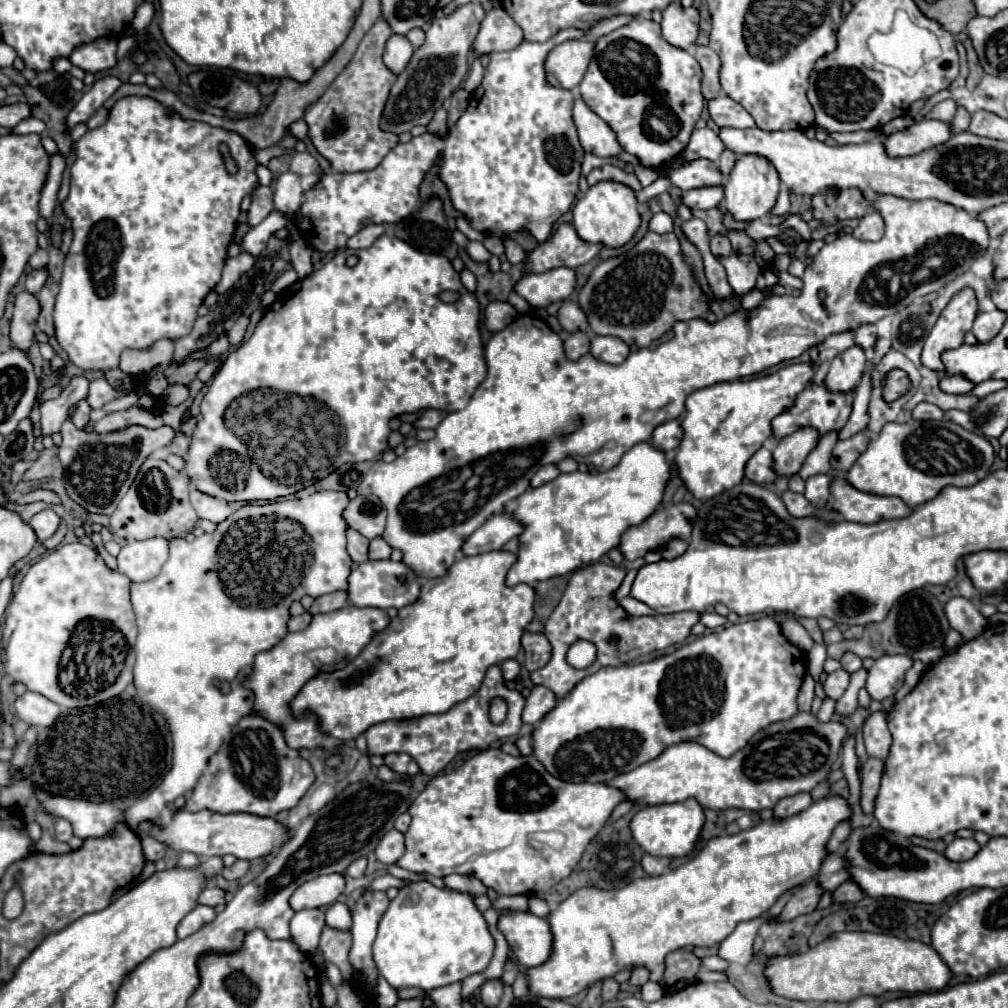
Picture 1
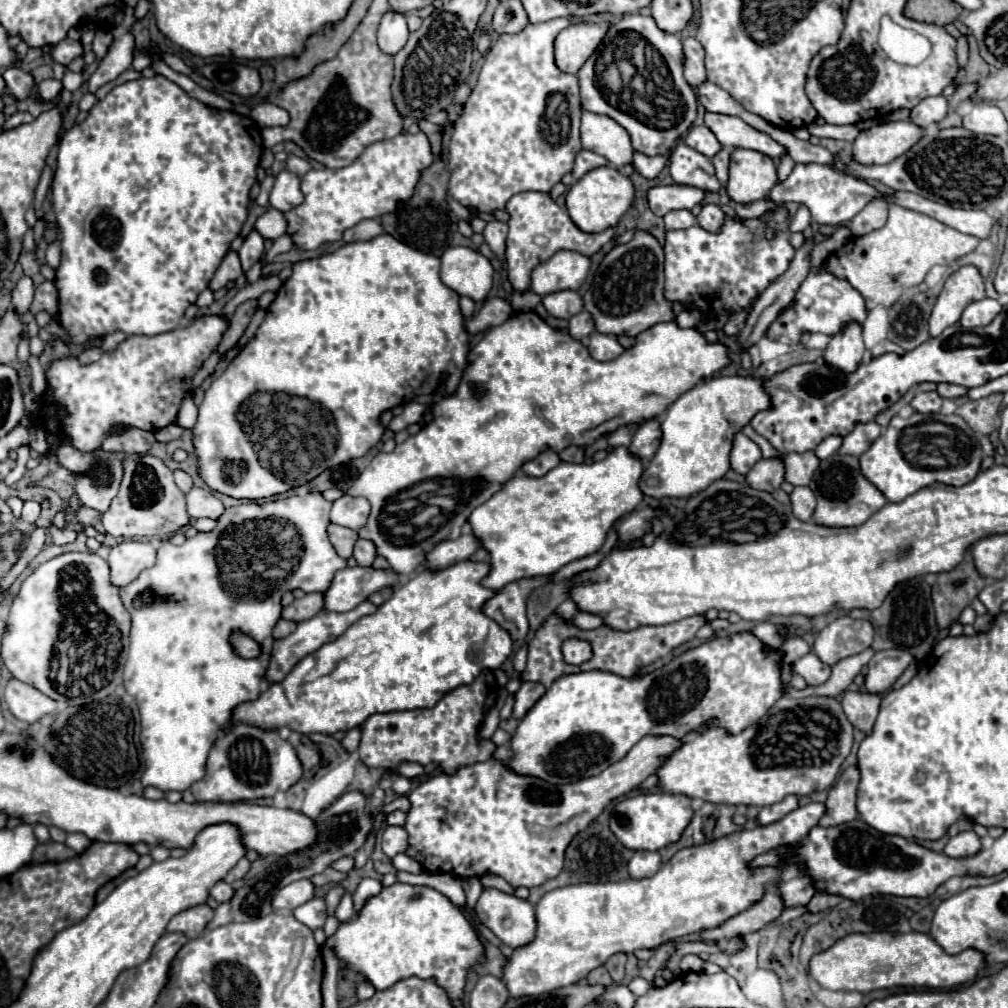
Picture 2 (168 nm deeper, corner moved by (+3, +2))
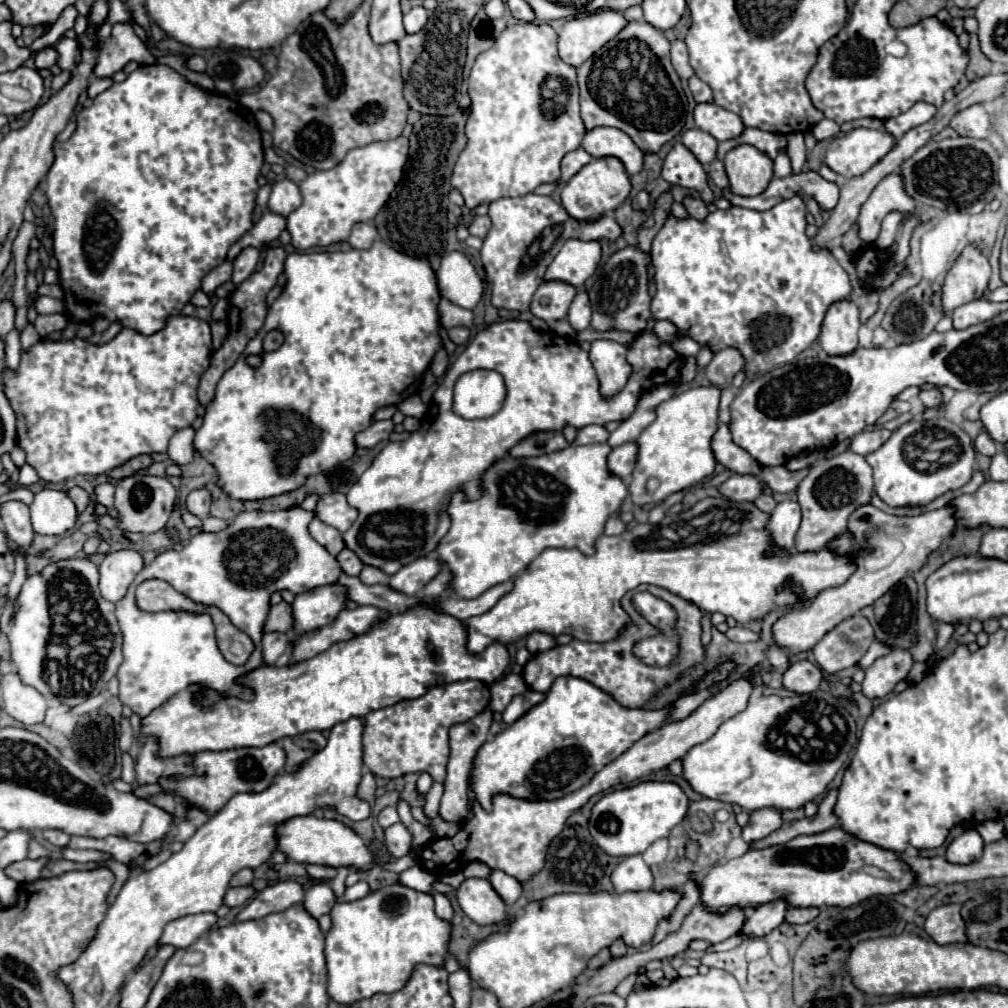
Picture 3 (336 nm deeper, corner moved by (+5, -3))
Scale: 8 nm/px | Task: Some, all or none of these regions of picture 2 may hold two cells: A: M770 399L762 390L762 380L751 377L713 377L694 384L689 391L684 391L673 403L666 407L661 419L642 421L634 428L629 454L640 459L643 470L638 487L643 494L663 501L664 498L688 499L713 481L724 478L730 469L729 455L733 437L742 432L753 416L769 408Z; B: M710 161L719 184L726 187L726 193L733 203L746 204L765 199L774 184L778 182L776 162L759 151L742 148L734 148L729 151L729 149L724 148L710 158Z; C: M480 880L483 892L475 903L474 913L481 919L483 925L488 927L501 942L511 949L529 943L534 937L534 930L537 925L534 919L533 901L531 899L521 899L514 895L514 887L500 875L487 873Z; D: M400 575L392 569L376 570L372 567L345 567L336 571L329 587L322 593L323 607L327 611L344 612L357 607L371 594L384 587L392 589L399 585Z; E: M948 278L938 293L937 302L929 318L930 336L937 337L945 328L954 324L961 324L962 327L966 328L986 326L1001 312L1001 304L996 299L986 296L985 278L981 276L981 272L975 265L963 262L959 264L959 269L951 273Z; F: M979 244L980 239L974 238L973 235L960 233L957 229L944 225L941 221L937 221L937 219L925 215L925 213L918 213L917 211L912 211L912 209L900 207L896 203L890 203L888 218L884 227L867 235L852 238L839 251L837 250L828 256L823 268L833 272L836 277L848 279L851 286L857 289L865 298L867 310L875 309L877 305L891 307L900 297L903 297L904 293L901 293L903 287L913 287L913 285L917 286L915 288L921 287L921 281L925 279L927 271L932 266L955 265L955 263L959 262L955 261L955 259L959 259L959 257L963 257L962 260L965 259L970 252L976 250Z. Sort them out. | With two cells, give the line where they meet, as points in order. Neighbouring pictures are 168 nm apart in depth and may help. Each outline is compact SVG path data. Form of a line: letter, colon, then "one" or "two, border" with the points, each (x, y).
A: two, border (659, 419), (658, 429), (660, 431), (660, 438), (653, 456), (643, 467)
B: two, border (730, 151), (727, 169), (726, 186)
C: two, border (483, 887), (495, 887), (513, 894)
D: one
E: two, border (985, 295), (983, 298), (973, 300), (961, 312), (958, 323)
F: one

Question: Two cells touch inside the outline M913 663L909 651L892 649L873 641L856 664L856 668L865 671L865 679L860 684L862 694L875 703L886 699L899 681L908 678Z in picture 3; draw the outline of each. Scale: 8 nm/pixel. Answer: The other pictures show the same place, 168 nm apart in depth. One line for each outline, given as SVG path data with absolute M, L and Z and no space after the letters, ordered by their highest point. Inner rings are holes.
M873 641L871 643L871 646L869 646L869 649L867 652L865 652L865 655L861 657L861 660L857 662L856 668L859 668L864 671L866 668L869 668L877 658L881 656L885 656L889 651L891 651L892 648L889 648L887 646L884 646L883 644L880 644L880 642Z
M892 649L881 656L864 671L865 679L860 684L862 694L875 703L892 694L899 681L906 680L913 667L914 658L907 650Z

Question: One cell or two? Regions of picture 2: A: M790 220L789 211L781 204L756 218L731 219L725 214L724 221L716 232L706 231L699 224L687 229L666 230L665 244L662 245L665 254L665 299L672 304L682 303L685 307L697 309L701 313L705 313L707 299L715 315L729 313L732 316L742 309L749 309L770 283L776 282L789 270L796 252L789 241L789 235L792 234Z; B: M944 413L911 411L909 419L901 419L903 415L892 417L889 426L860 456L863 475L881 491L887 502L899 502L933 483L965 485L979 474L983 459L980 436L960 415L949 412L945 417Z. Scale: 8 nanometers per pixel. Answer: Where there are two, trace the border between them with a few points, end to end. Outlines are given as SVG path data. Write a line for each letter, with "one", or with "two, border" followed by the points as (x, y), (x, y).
A: one
B: one

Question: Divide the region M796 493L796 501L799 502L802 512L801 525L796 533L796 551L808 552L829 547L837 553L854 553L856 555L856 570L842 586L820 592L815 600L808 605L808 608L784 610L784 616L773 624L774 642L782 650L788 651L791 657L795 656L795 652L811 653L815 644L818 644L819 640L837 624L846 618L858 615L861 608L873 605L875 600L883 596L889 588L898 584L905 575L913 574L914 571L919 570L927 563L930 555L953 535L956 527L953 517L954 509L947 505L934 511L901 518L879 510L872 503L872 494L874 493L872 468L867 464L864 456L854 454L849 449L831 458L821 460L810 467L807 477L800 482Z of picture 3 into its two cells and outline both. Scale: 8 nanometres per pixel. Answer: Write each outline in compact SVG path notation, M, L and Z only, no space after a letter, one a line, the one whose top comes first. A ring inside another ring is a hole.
M847 449L810 467L807 477L800 482L796 493L796 501L799 502L802 512L801 525L796 533L796 551L820 550L828 547L831 540L847 530L849 517L856 508L872 503L872 468L864 456Z
M873 503L856 508L851 513L847 530L829 542L829 549L837 553L854 553L856 570L845 584L820 592L808 608L788 608L784 616L772 626L774 642L791 657L795 652L811 653L815 644L846 618L858 615L861 608L873 605L889 588L905 575L913 574L927 563L930 555L954 533L954 509L950 506L919 513L914 516L893 516L875 507Z

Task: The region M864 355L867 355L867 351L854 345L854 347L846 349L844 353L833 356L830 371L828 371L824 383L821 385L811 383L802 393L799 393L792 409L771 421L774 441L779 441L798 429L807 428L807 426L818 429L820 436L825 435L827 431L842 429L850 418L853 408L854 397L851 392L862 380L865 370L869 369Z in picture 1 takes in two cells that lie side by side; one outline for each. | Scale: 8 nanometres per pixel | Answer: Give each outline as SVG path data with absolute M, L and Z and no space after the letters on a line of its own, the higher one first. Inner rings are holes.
M854 345L844 353L833 356L824 386L834 393L852 392L862 380L865 370L869 369L864 355L867 355L867 351Z
M810 384L802 393L799 393L795 404L788 412L780 414L771 421L774 432L774 441L791 435L798 429L807 428L807 426L818 429L820 436L825 435L827 431L839 430L846 425L853 408L853 395L848 393L834 393L824 384Z

